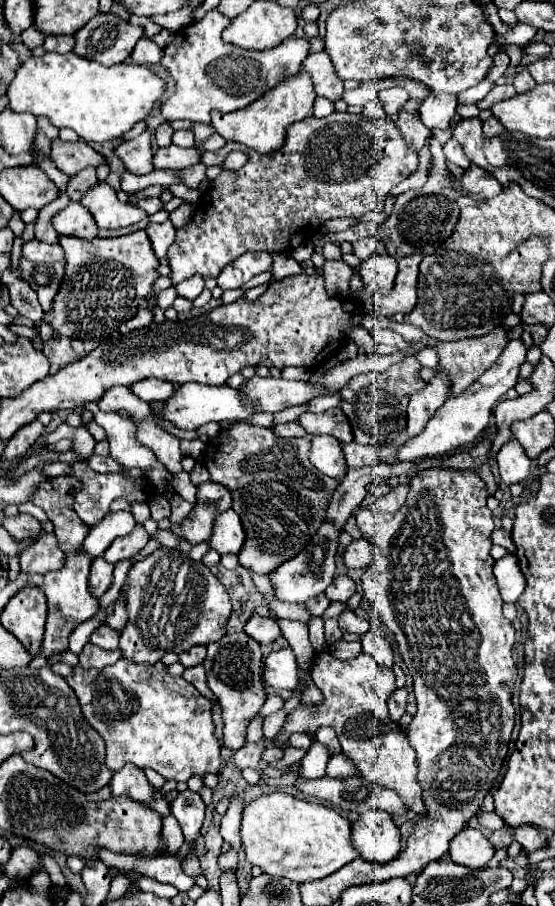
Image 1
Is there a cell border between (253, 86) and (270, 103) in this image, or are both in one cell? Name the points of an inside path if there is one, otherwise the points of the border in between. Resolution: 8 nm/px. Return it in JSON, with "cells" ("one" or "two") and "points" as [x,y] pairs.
{"cells":"two","points":[[238,110],[246,108],[252,102],[258,101],[258,98],[269,93],[270,90],[273,90],[277,85],[281,85],[286,80]]}

